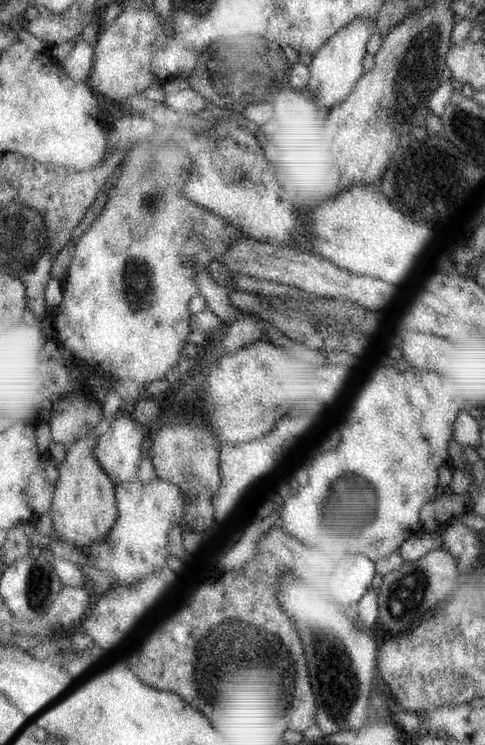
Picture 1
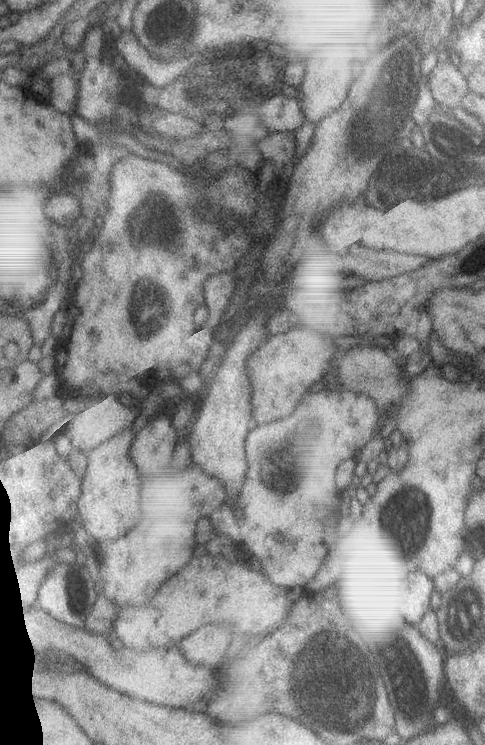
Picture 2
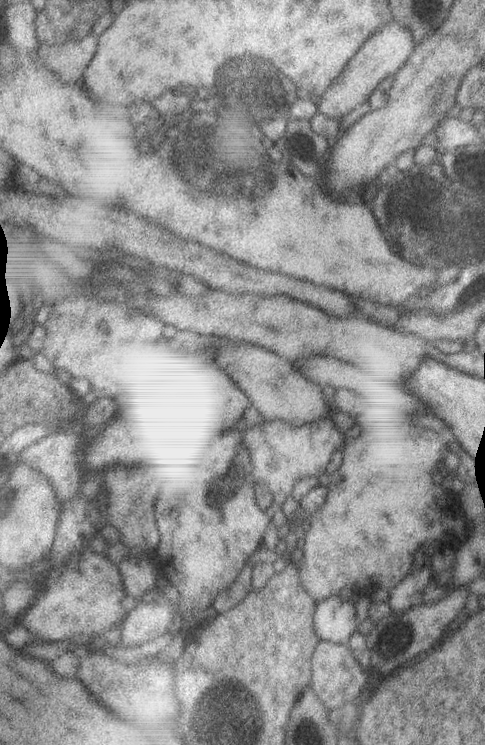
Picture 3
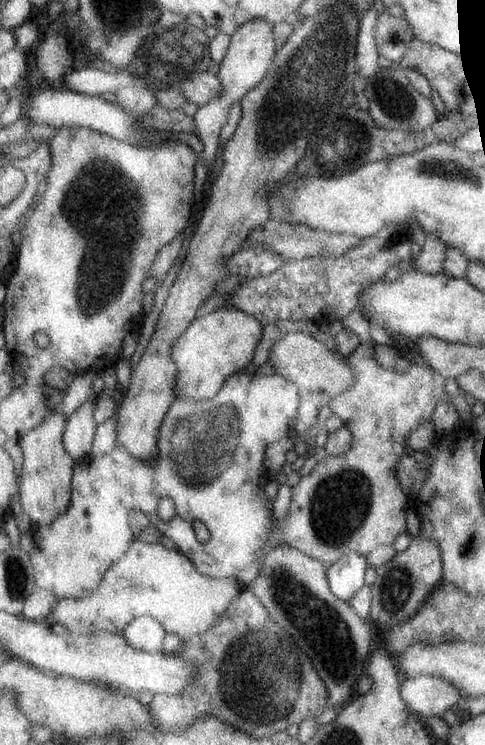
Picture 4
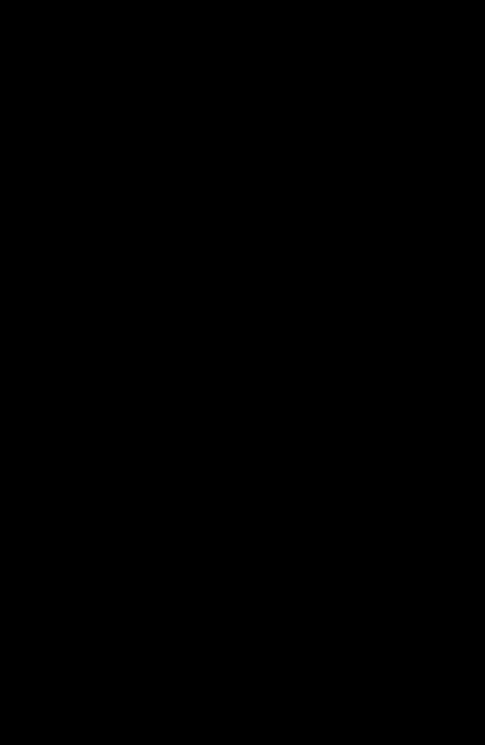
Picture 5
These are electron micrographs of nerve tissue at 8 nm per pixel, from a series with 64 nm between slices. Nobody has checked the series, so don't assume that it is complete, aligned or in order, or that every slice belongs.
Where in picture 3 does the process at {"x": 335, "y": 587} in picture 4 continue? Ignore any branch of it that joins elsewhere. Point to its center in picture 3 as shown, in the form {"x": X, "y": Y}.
{"x": 336, "y": 618}

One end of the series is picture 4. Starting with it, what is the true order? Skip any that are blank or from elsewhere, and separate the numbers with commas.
4, 2, 1, 3

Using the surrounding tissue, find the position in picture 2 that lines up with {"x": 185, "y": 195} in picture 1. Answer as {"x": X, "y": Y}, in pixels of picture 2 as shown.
{"x": 175, "y": 214}

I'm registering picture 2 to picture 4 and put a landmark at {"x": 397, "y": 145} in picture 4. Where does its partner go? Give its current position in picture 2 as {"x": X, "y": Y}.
{"x": 479, "y": 173}

